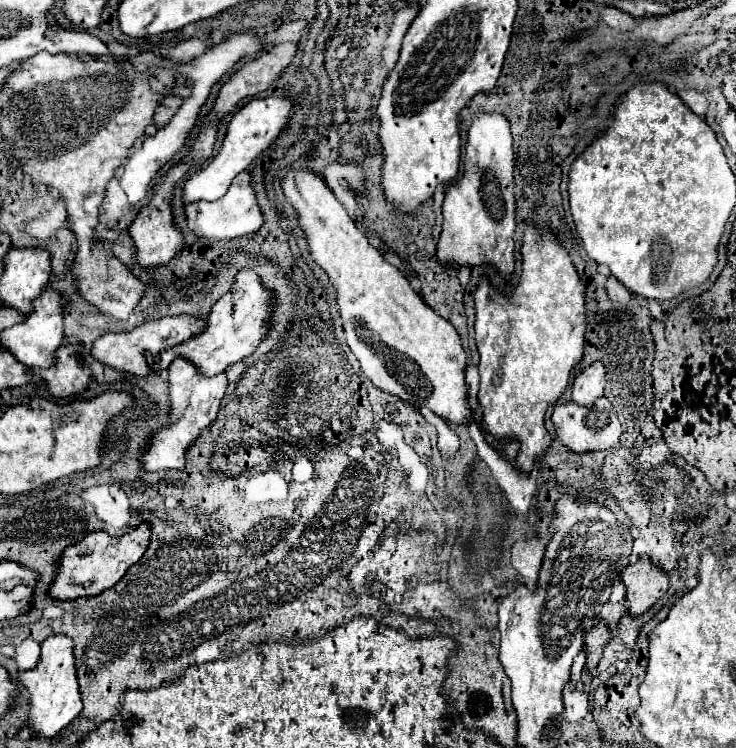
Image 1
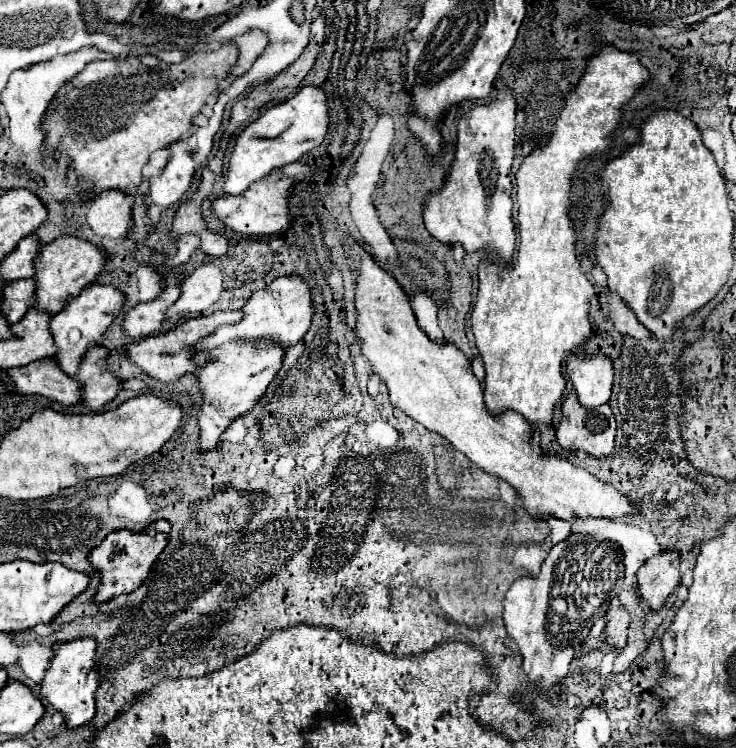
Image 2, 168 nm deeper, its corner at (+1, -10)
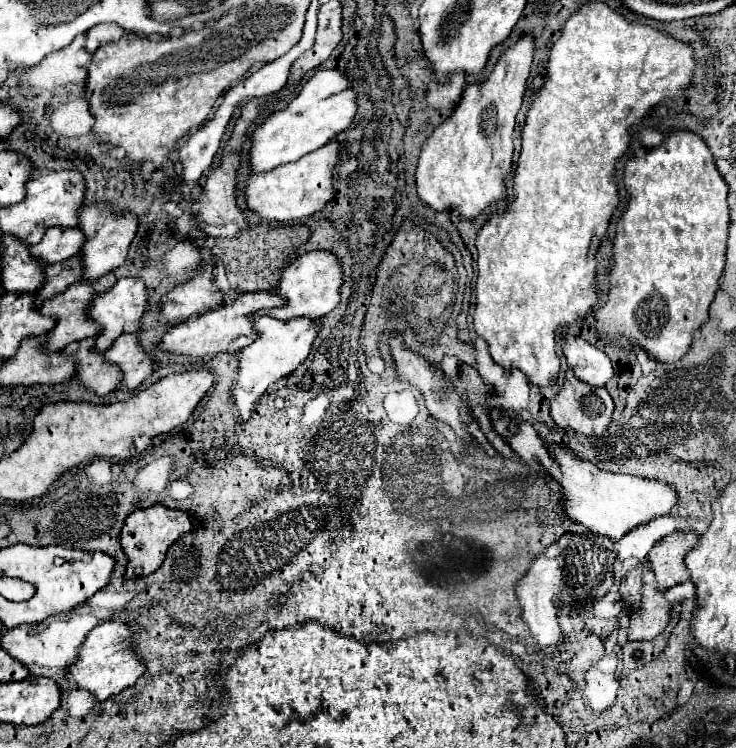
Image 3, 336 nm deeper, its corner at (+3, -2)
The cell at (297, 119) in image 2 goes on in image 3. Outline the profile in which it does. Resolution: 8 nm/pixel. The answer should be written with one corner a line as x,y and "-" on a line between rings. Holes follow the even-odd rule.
318,70
302,88
302,92
280,112
266,118
254,132
250,166
260,174
282,164
294,162
308,152
328,144
334,136
344,132
358,110
356,92
350,88
350,76
344,70

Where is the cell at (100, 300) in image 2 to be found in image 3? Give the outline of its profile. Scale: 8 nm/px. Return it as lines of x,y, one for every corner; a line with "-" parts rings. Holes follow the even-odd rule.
120,278
110,292
90,306
90,318
102,326
96,350
108,350
120,334
148,310
148,288
140,278

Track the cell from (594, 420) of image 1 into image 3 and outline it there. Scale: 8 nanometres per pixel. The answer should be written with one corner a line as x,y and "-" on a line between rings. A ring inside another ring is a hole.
572,368
566,370
564,384
560,392
550,400
550,416
558,424
558,428
572,428
575,432
586,436
602,436
602,432
608,428
612,420
614,402
606,388
594,388
582,380
578,380
572,372

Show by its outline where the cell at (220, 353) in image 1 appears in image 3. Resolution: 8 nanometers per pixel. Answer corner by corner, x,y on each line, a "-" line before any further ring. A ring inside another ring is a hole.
312,250
302,256
298,256
286,270
282,272
280,286
274,288
276,294
288,300
288,306
272,308
270,316
278,320
290,320
298,318
302,314
320,314
326,316
328,310
334,310
340,304
340,286
344,282
344,270
342,262
328,250

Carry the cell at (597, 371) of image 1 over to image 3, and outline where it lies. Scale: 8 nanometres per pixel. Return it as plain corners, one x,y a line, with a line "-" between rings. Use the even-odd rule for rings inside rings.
570,334
564,336
562,350
568,364
574,368
574,374
590,386
606,386
606,382
616,374
610,358
582,338

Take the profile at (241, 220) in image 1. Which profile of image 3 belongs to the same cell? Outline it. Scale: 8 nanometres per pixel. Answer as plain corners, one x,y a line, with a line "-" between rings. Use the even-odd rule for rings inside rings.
332,140
326,146
306,154
302,160
250,176
246,186
248,206
266,222
288,222
320,212
334,198
334,166
340,160
342,148
344,140

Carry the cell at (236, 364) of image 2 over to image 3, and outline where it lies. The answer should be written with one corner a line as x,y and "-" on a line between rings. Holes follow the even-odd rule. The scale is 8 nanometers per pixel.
262,316
254,322
254,330
258,330
260,336
250,346
238,352
240,374
238,374
238,380
234,382
232,394
234,394
236,408
240,410
240,422
250,418
256,402
274,382
290,374
292,370
296,370
308,358
310,348
320,332
320,318
302,316
302,318
292,318
288,322
282,322
270,316

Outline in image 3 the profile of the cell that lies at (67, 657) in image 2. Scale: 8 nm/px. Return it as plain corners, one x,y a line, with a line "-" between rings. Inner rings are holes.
112,620
112,622
100,622
86,636
84,646
80,648
78,662
68,670
68,680
74,686
86,688
88,692
92,692
98,698
98,702
104,702
110,696
120,694
122,690
134,686
144,672
146,672
146,666
136,652
134,630
124,620

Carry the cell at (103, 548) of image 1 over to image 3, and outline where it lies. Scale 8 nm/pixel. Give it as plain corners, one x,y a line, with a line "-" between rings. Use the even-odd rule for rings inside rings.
162,504
150,506
150,508
138,508
134,510
122,528
122,546
126,546
128,554
128,568
126,568
126,578
136,578
136,576
148,576
154,570
158,570
164,562
164,556
168,548
184,534
194,532
202,528
202,522
184,510
172,510

